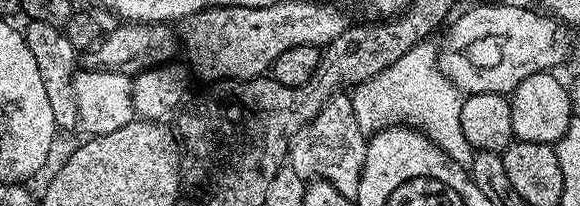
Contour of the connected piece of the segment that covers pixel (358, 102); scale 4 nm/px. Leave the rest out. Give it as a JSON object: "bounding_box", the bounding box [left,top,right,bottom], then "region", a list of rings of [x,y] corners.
{"bounding_box":[349,40,473,164],"region":[[[432,40],[420,41],[391,67],[354,86],[349,96],[359,129],[367,137],[393,125],[420,128],[448,157],[464,164],[472,160],[473,154],[460,122],[464,98],[461,90],[442,73],[437,62],[438,52]]]}

